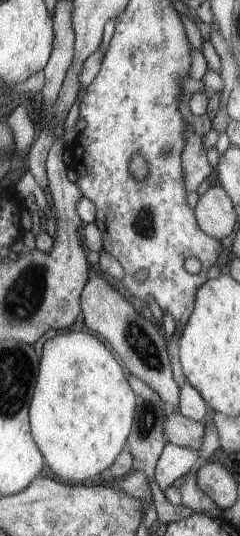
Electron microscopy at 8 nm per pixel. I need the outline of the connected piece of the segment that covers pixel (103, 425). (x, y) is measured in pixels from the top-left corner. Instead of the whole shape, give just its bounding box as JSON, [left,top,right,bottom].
[29,329,135,484]

